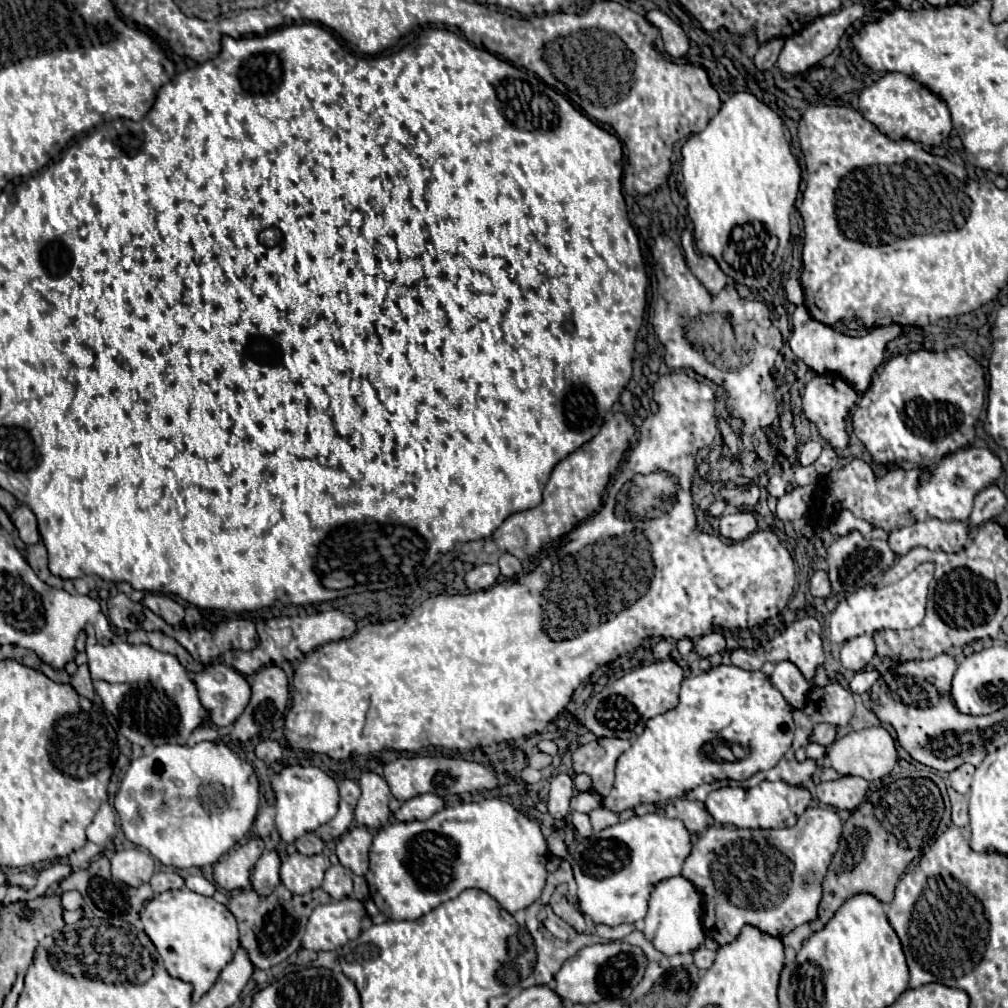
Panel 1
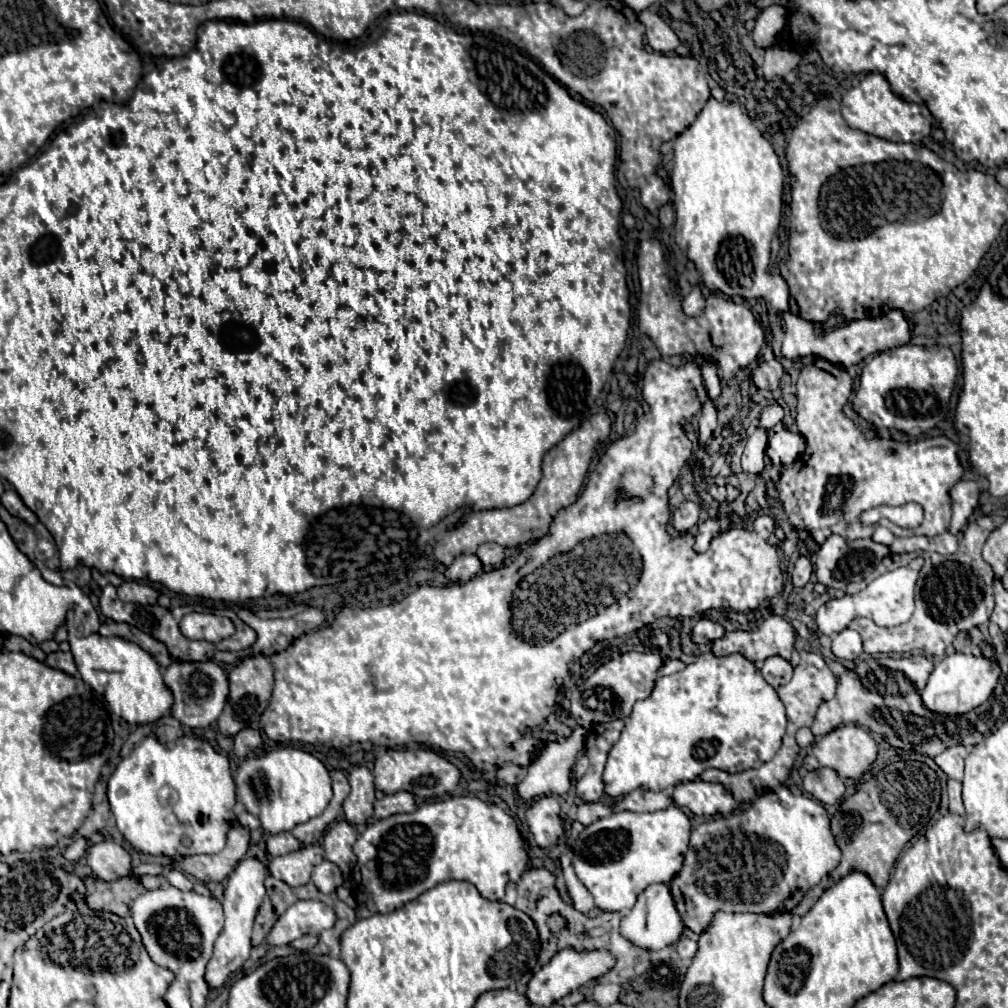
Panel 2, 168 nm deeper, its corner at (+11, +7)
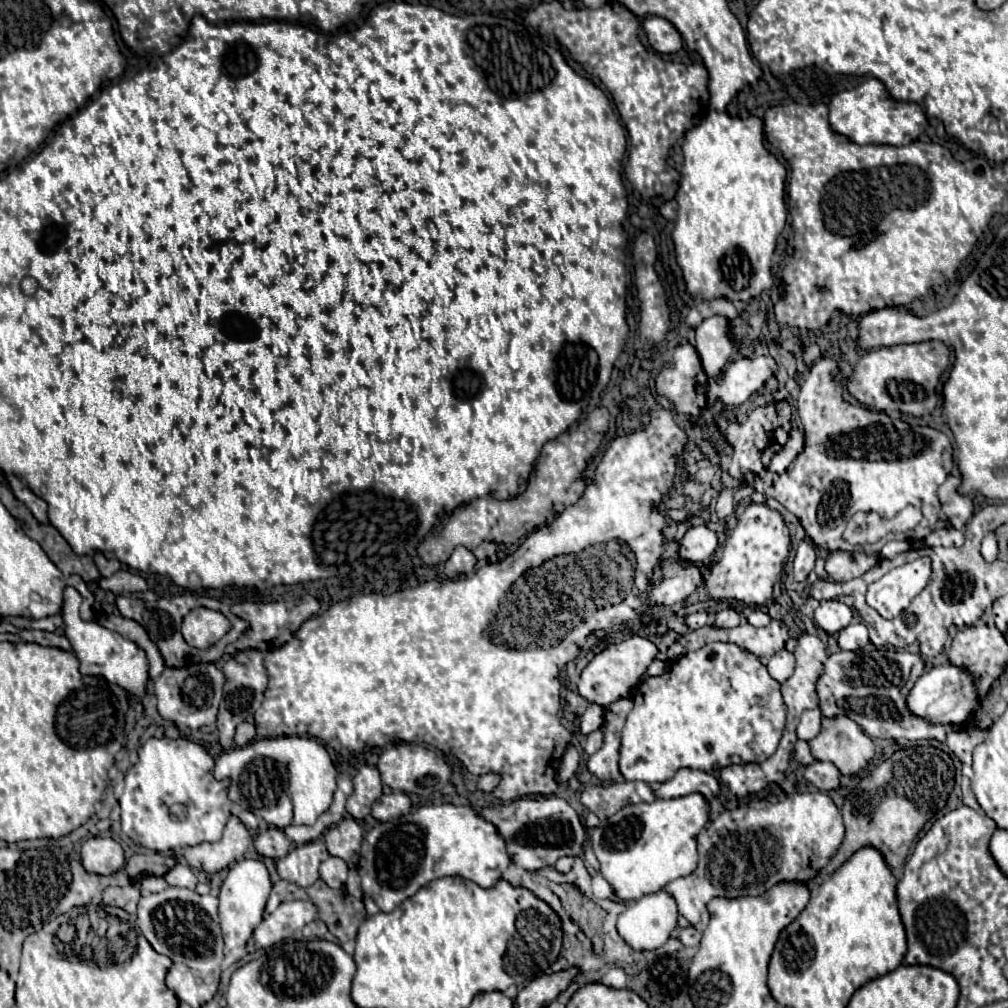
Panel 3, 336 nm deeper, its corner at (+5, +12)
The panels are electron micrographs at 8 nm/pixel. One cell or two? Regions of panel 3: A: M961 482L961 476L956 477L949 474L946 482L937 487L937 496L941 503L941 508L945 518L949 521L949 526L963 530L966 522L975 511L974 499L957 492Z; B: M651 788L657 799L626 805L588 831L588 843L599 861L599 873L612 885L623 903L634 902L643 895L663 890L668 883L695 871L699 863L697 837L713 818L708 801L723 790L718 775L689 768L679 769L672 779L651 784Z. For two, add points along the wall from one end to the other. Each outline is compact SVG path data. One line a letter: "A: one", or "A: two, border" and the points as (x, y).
A: one
B: two, border (657, 798), (667, 799), (692, 792), (700, 792), (708, 800)

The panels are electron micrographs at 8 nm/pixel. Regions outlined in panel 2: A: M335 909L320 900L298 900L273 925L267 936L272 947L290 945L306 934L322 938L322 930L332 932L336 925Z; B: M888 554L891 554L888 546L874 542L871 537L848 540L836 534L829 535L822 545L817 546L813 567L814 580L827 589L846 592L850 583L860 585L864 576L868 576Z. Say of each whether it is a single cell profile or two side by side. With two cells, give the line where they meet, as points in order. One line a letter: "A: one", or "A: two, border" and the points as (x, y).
A: one
B: one

